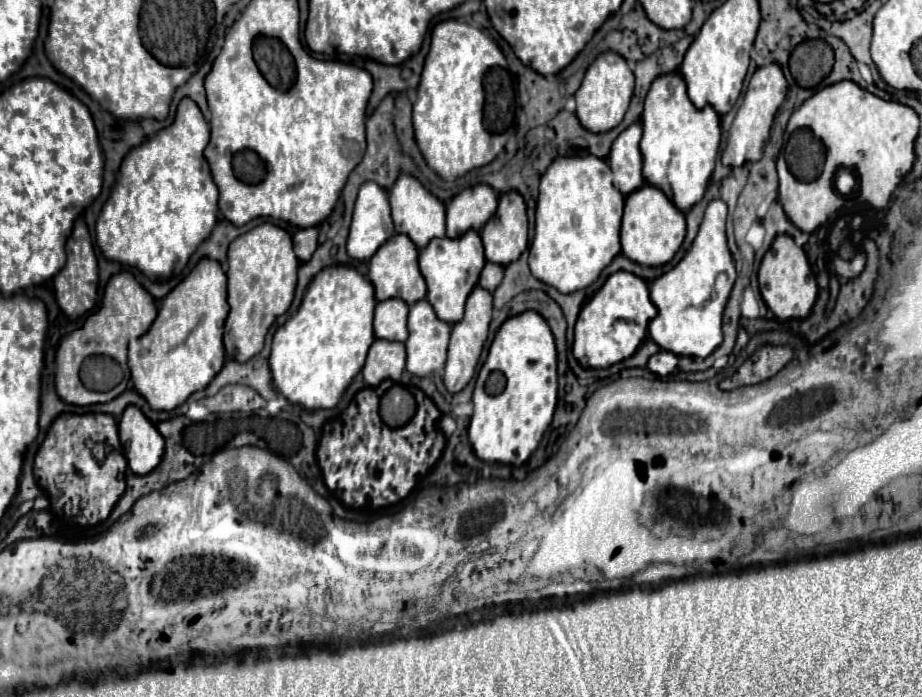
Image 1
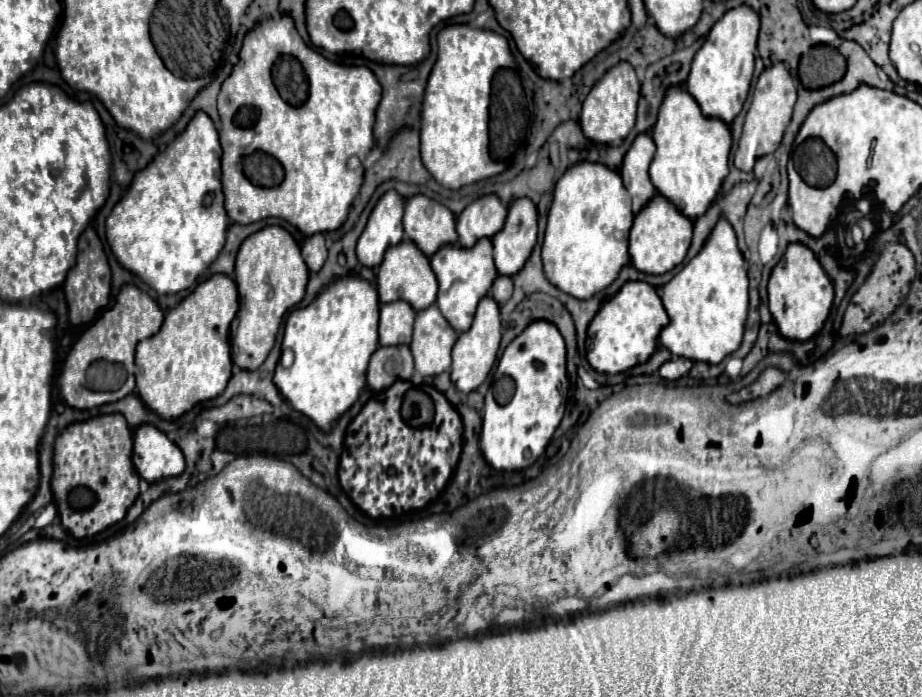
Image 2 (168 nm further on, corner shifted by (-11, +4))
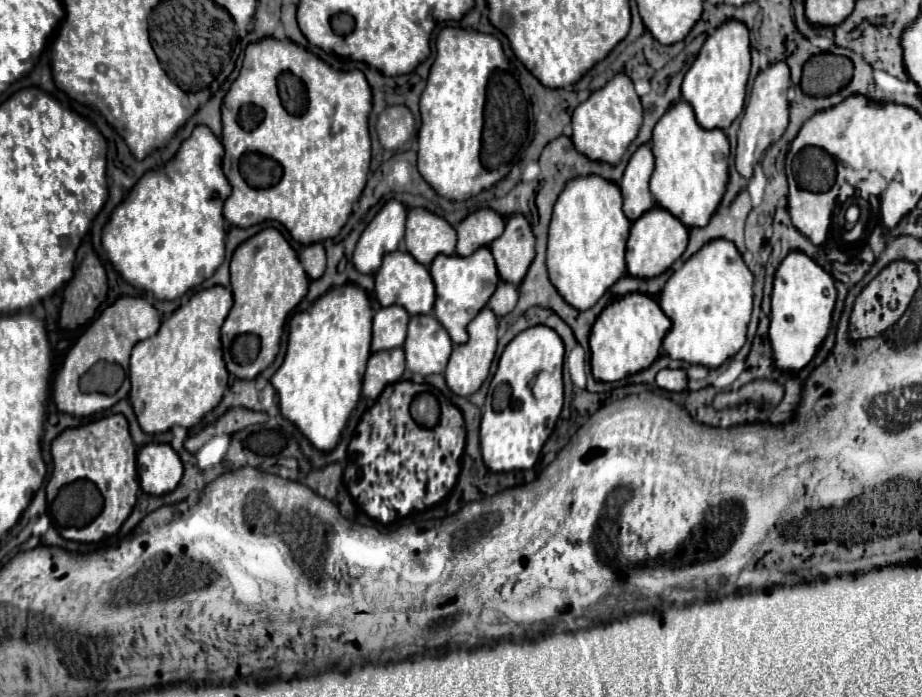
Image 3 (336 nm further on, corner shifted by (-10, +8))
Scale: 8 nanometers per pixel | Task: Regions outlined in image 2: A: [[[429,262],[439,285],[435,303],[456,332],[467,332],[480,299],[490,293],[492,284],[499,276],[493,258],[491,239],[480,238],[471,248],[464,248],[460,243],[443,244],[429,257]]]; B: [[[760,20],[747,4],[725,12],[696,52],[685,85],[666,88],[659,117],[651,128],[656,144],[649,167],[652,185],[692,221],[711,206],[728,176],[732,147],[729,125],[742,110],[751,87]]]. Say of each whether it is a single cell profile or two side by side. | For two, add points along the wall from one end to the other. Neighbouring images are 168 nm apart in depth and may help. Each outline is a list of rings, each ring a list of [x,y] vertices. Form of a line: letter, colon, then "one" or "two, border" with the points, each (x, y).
A: one
B: two, border (684, 86), (705, 115), (719, 117), (728, 125)

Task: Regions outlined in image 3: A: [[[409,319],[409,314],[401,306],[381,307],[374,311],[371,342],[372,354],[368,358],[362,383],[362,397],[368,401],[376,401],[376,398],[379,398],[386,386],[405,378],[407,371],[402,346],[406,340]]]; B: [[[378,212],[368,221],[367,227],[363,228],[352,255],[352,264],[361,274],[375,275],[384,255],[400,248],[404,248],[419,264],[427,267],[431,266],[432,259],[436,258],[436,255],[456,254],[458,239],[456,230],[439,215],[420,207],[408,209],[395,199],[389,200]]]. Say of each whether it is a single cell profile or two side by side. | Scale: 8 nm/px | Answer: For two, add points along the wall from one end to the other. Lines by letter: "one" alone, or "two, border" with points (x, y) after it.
A: two, border (401, 347), (382, 349), (372, 353)
B: two, border (408, 209), (405, 217), (402, 247)

